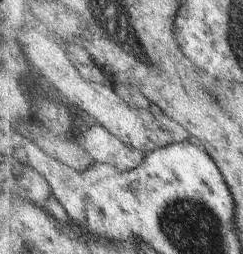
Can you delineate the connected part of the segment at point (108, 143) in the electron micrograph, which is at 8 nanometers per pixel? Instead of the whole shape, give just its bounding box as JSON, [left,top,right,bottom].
[77,121,148,171]

